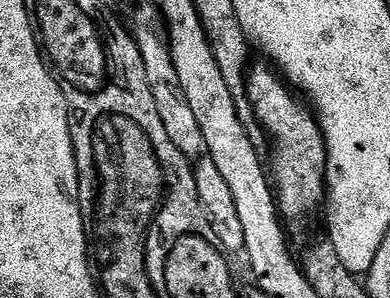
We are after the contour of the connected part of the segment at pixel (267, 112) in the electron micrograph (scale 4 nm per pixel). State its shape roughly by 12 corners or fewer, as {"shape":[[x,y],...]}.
{"shape":[[271,65],[248,99],[283,221],[325,205],[328,149],[311,105]]}

